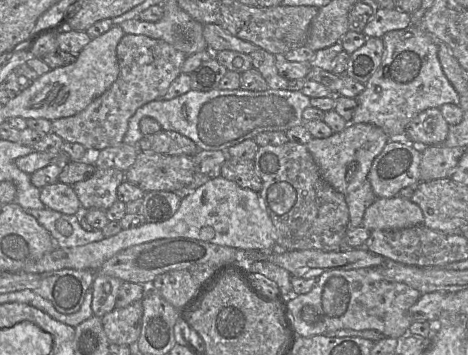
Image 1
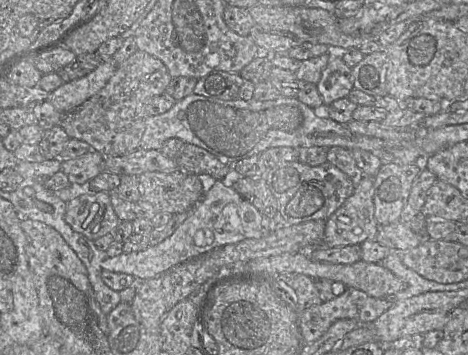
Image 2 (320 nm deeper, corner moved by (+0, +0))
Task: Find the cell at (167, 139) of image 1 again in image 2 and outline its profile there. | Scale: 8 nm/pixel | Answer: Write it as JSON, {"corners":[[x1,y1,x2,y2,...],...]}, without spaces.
{"corners":[[187,143,180,155,175,159,181,170,196,175,210,175,222,180,230,171,230,166,222,163,207,150]]}

